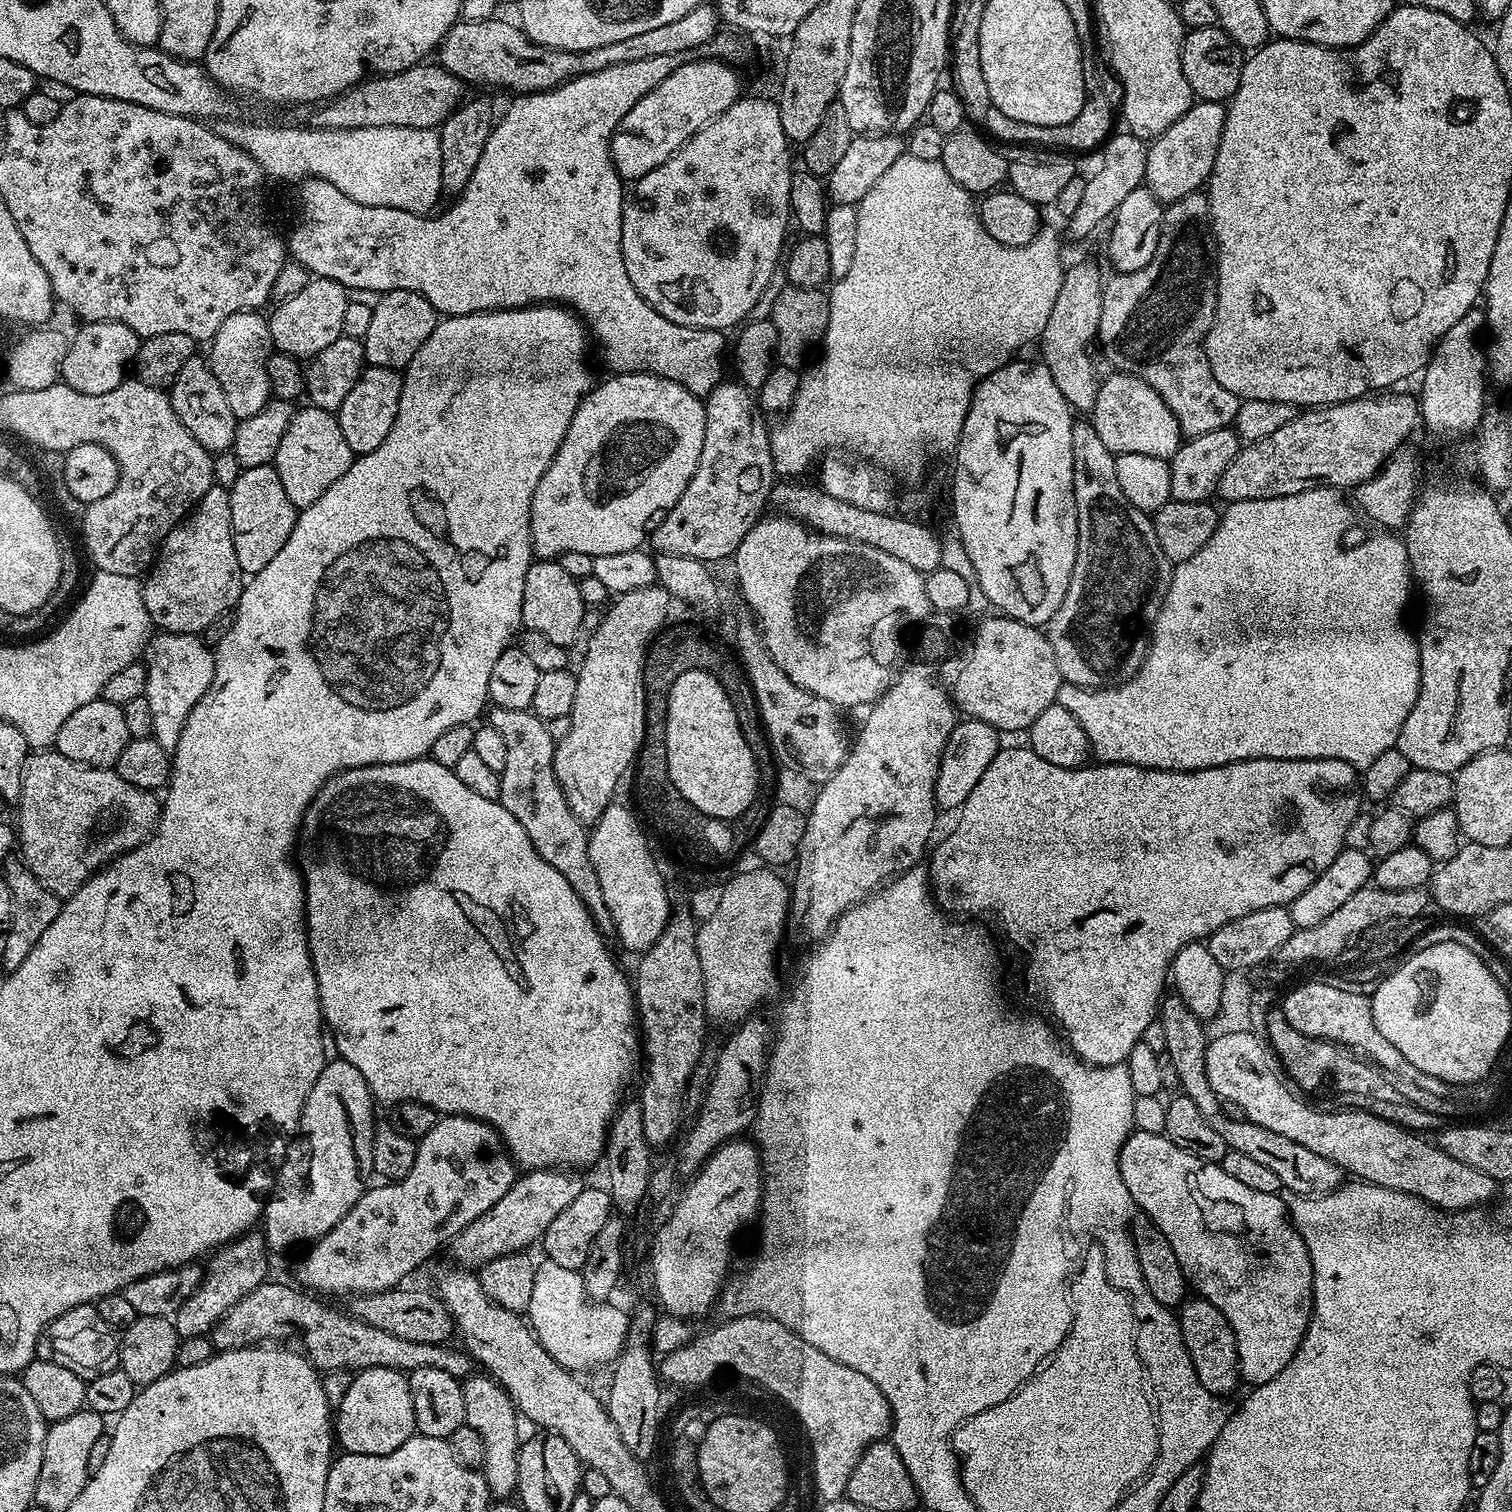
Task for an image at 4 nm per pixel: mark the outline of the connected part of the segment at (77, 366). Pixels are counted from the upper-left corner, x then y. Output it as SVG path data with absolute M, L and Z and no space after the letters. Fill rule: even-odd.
M93 320L81 323L71 337L68 354L60 371L63 383L82 394L95 396L114 390L114 386L124 381L135 365L141 343L142 338L134 334L130 326L122 326L122 322Z

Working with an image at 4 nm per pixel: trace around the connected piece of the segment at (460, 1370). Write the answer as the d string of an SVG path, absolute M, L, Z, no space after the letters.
M265 1282L254 1290L250 1290L250 1294L246 1294L246 1298L242 1298L242 1302L238 1302L238 1306L231 1308L216 1323L216 1327L210 1333L213 1349L250 1348L263 1345L265 1342L288 1342L293 1332L300 1339L301 1345L299 1344L299 1347L304 1355L321 1373L363 1370L365 1368L399 1368L410 1374L416 1368L433 1368L434 1370L446 1370L446 1374L457 1378L464 1378L473 1371L472 1357L459 1347L456 1349L448 1344L419 1344L418 1342L406 1342L406 1338L394 1338L394 1334L386 1334L386 1330L378 1330L378 1326L370 1326L347 1311L344 1311L345 1313L339 1312L338 1309L323 1304L320 1301L323 1299L317 1298L291 1283L289 1283L290 1285L272 1283Z

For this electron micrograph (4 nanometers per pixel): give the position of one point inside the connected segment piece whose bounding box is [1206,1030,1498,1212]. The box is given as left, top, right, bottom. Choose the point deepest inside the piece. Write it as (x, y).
(1240, 1067)

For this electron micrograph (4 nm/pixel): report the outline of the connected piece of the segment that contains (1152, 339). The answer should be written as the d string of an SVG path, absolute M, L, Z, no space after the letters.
M1203 191L1191 192L1186 194L1186 198L1178 198L1178 202L1167 205L1164 209L1162 234L1158 242L1158 250L1154 250L1154 258L1150 258L1150 262L1146 266L1142 266L1142 270L1121 272L1113 275L1112 281L1109 279L1105 283L1104 297L1102 298L1102 318L1100 319L1100 331L1098 333L1102 344L1104 340L1105 346L1108 347L1113 362L1117 364L1115 367L1128 376L1137 376L1142 382L1149 384L1162 398L1162 402L1166 402L1166 406L1170 406L1174 418L1178 418L1181 433L1188 438L1210 434L1210 430L1229 427L1235 421L1241 401L1240 397L1230 394L1230 390L1226 390L1226 386L1222 386L1222 382L1218 382L1218 378L1214 378L1204 349L1204 339L1207 338L1210 326L1216 317L1216 242L1212 235L1211 223L1210 202Z

